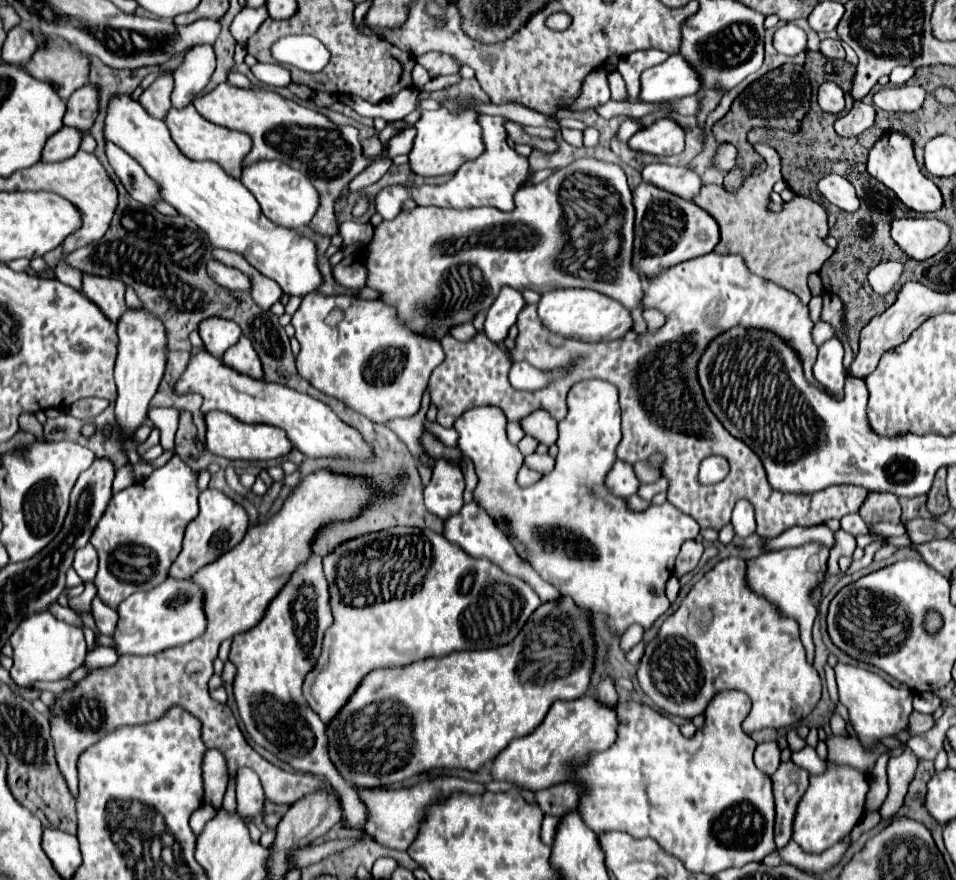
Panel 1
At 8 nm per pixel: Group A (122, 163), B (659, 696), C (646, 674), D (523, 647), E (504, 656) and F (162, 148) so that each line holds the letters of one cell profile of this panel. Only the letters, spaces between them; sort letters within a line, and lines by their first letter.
A
B C
D E
F

